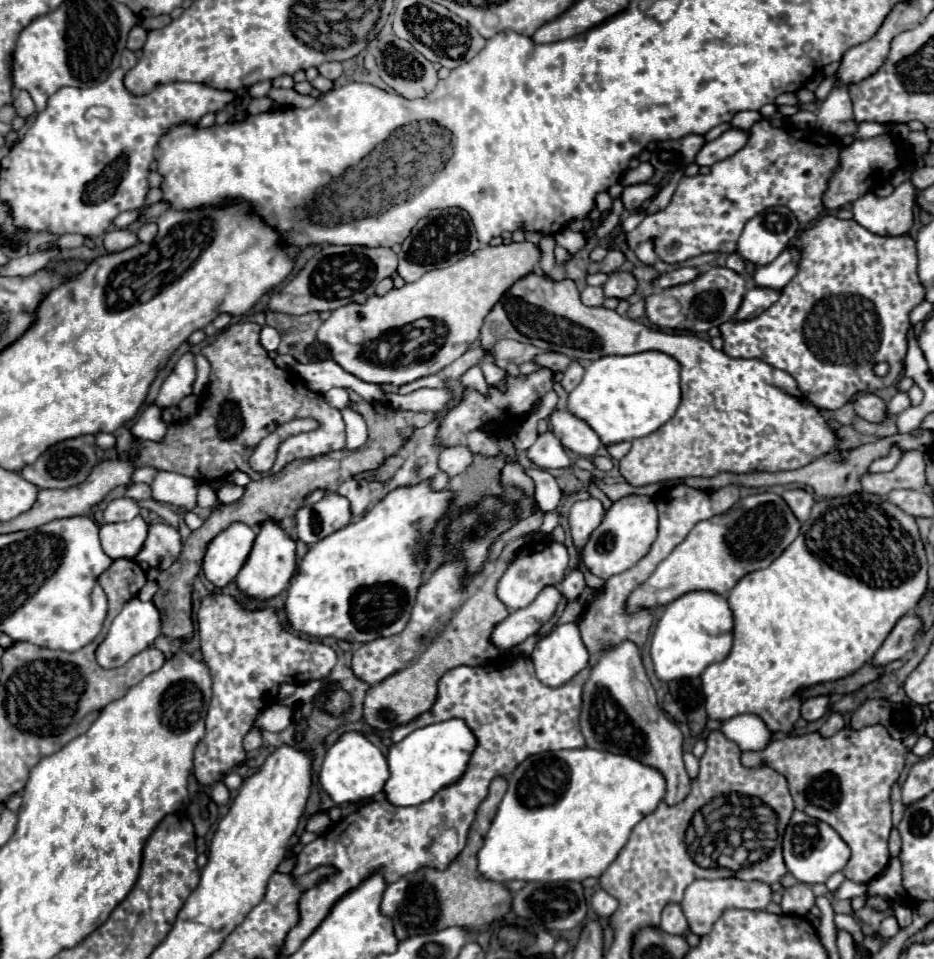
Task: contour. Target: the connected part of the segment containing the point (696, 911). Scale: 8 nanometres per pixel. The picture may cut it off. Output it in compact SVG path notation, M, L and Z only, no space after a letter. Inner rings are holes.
M722 878L722 880L694 880L686 892L684 898L680 902L686 918L688 918L688 926L694 934L704 936L712 930L714 922L720 918L720 914L728 908L738 908L738 910L764 910L772 900L772 888L766 882L760 880L740 880L740 878Z

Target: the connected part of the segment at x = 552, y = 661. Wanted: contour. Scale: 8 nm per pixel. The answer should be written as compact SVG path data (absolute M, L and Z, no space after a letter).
M578 624L556 626L536 644L530 658L542 684L562 686L572 680L588 664L588 652L582 644Z

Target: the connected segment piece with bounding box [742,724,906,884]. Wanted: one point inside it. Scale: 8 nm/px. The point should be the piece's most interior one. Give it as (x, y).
(845, 780)

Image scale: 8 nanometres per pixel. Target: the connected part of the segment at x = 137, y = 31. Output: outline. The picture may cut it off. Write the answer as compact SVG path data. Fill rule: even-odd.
M136 24L136 26L130 30L130 36L128 36L128 48L130 48L132 52L136 52L138 48L144 46L144 42L146 42L146 30L144 30L140 24Z

